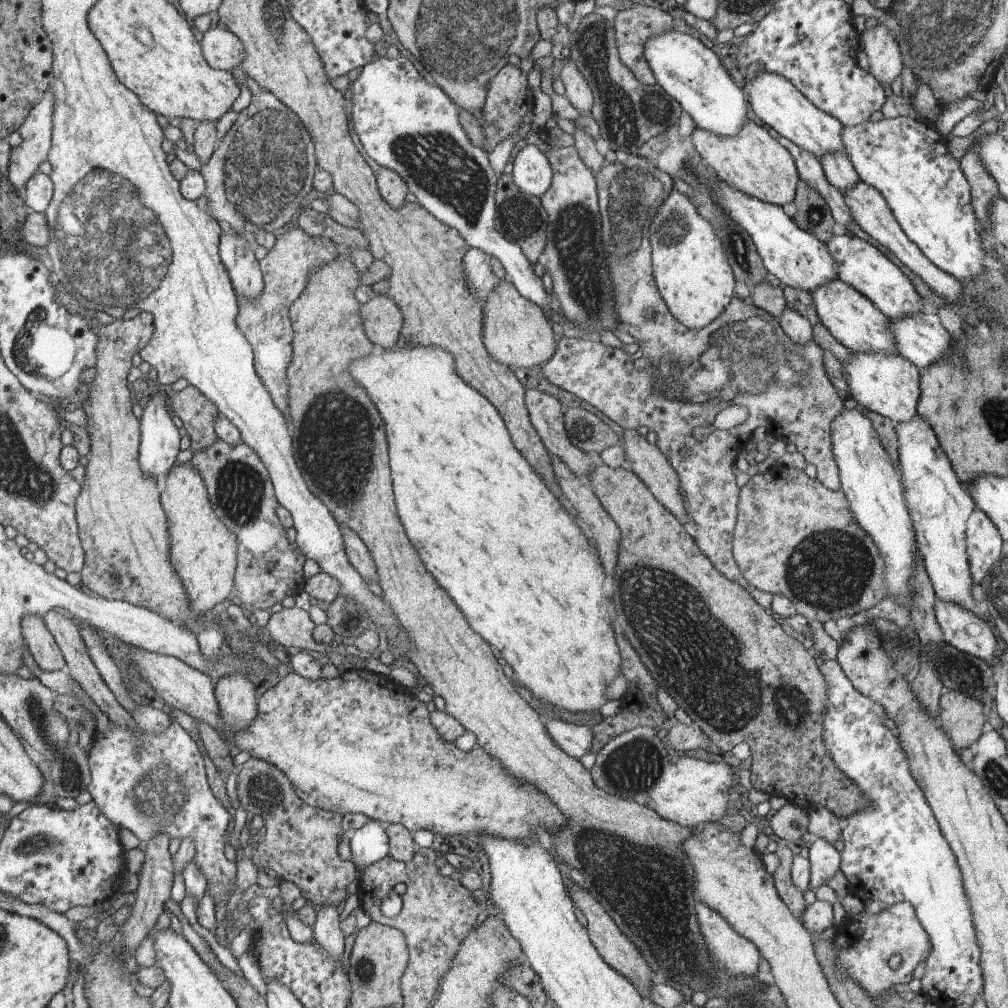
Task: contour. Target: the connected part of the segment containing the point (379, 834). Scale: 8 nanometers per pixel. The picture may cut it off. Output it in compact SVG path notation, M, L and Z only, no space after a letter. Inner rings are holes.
M374 820L355 830L351 835L351 862L360 876L360 870L367 865L374 865L377 861L389 857L389 839L380 824Z

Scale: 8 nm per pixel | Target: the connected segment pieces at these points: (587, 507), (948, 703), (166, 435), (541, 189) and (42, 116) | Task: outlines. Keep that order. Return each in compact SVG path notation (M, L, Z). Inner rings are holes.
M553 456L552 462L555 469L555 476L557 484L560 486L560 490L566 498L568 506L577 513L581 523L584 527L588 528L590 535L592 536L593 543L598 548L598 556L600 556L600 562L604 566L604 574L606 576L615 576L615 569L617 568L617 561L619 558L619 549L621 548L621 533L618 526L612 521L612 518L605 512L605 508L602 507L597 495L589 486L587 481L584 481L578 476L574 475L557 457Z
M950 690L941 696L938 722L949 737L956 753L973 747L983 734L985 710L983 705L960 690Z
M154 395L142 414L140 468L148 477L164 478L177 463L180 432L172 421L167 396Z
M525 146L514 163L514 185L526 196L542 199L551 188L554 180L554 170L546 154L536 146Z
M48 91L41 102L33 108L28 119L25 120L18 131L22 137L22 144L11 150L11 155L9 156L9 174L7 178L10 183L15 186L15 190L20 196L25 196L27 183L32 179L32 176L37 174L40 164L48 159L51 150L52 114L53 95Z

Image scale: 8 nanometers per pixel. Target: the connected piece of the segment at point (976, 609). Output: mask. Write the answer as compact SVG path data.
M916 416L908 423L898 423L895 426L905 502L914 524L920 558L935 596L946 603L959 605L988 622L993 614L986 604L976 603L972 596L974 582L967 552L967 521L977 507L959 482L927 421Z

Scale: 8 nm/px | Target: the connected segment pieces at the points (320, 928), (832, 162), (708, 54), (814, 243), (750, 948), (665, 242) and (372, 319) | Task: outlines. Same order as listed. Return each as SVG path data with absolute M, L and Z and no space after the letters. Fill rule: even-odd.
M329 905L319 908L312 928L315 942L322 949L326 949L328 957L340 961L345 950L345 935L340 923L340 912L336 909Z
M841 153L825 155L820 162L824 177L842 194L859 182L858 174L848 156Z
M675 30L653 37L646 45L646 58L657 84L680 103L696 128L722 137L737 136L743 130L748 116L748 96L728 76L718 56L698 38Z
M713 176L713 180L708 180L707 184L711 186L711 198L719 203L745 232L748 232L767 272L780 280L782 285L796 291L812 293L829 281L839 279L836 262L827 246L811 233L800 229L782 207L747 196L746 193L739 192L726 182L720 181L717 176Z
M700 900L696 913L709 953L730 975L756 976L760 964L759 949L738 932L716 910Z
M672 190L664 202L656 219L652 222L651 242L655 258L655 276L658 290L671 312L671 316L688 329L700 331L711 324L728 308L734 290L734 276L730 270L726 254L720 240L716 237L712 226L696 211L688 194Z
M376 296L362 306L360 314L366 334L377 349L396 347L403 329L403 314L388 296Z

